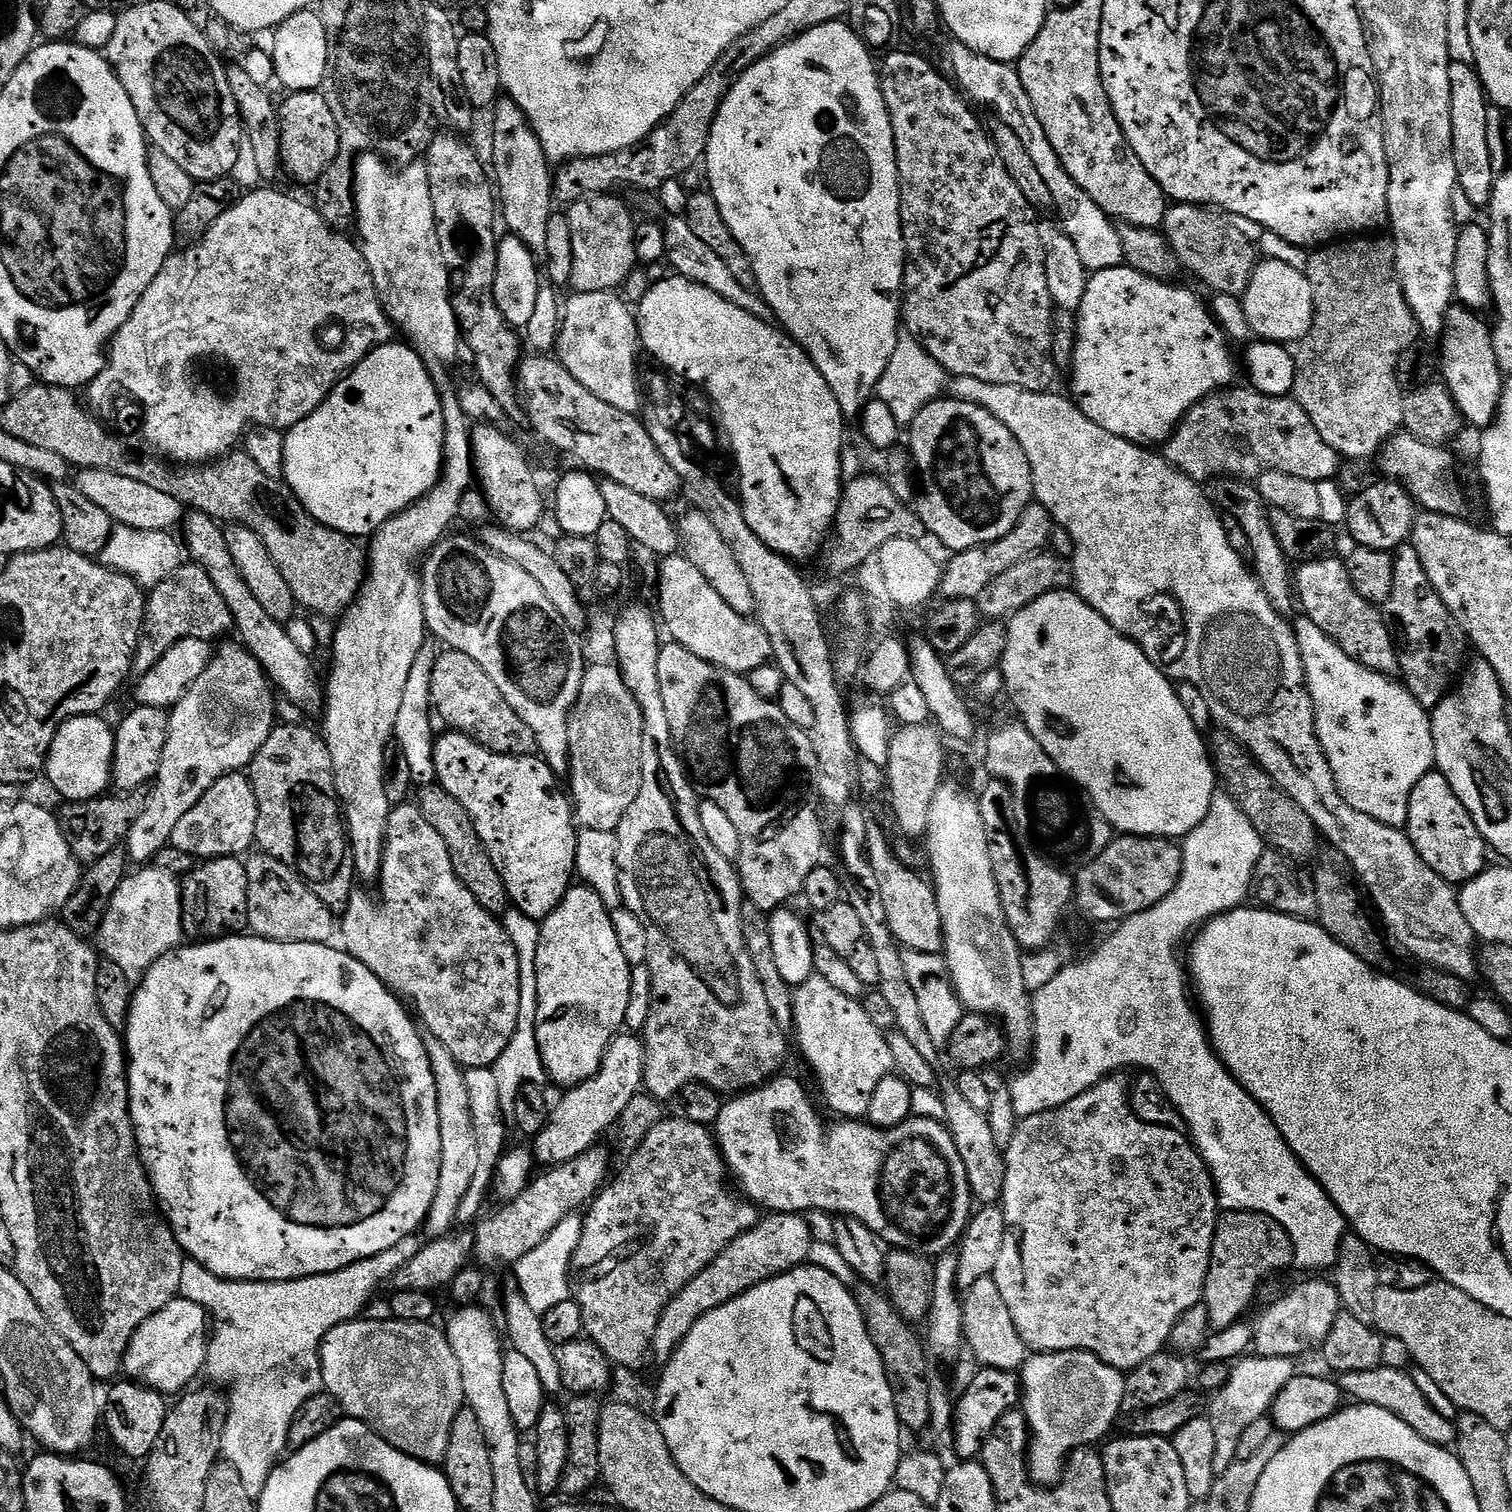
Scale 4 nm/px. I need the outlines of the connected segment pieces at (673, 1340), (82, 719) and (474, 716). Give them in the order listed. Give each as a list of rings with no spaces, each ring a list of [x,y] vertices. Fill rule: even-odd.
[[[798,1212],[765,1215],[753,1228],[746,1230],[746,1234],[734,1238],[734,1242],[730,1242],[730,1246],[726,1246],[726,1250],[722,1250],[722,1254],[718,1254],[718,1258],[714,1258],[706,1270],[702,1270],[702,1274],[686,1282],[686,1286],[669,1302],[666,1310],[662,1310],[662,1318],[658,1318],[658,1330],[654,1330],[650,1349],[654,1360],[656,1356],[657,1365],[667,1364],[686,1334],[694,1330],[694,1322],[698,1322],[698,1318],[770,1278],[807,1265],[814,1236],[811,1226],[804,1220],[807,1219]]]
[[[99,715],[94,716],[69,716],[62,727],[54,734],[54,742],[48,751],[48,763],[46,765],[46,777],[56,787],[56,792],[68,802],[77,800],[94,800],[109,791],[112,783],[112,759],[114,758],[114,735],[113,725],[100,720]]]
[[[444,650],[436,656],[436,665],[432,667],[432,707],[435,715],[448,723],[449,729],[477,740],[491,752],[503,756],[530,756],[537,751],[534,730],[510,710],[510,702],[502,698],[502,690],[490,682],[490,674],[470,658],[465,652]]]

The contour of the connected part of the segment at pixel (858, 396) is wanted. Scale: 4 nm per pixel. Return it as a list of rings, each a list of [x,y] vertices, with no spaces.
[[[839,20],[806,30],[801,36],[795,36],[782,47],[775,48],[766,58],[754,62],[754,66],[750,66],[750,70],[734,82],[730,94],[726,94],[714,118],[702,161],[702,168],[708,171],[707,191],[711,192],[714,202],[718,202],[718,210],[722,210],[726,226],[730,226],[730,234],[734,234],[738,246],[742,246],[747,254],[752,272],[756,275],[756,288],[772,307],[772,315],[779,327],[804,349],[822,378],[826,378],[826,386],[834,390],[834,398],[838,398],[838,406],[848,422],[859,421],[865,405],[877,395],[882,374],[886,374],[894,346],[898,346],[902,335],[904,231],[900,221],[900,175],[894,130],[880,89],[878,64],[872,61],[871,55],[873,53],[868,45],[860,39],[852,25]]]

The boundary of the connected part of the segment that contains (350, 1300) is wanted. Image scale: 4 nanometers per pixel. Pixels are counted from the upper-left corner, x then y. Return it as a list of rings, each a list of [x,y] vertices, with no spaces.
[[[415,1235],[402,1238],[390,1250],[374,1254],[365,1260],[354,1262],[337,1272],[323,1272],[320,1276],[307,1276],[301,1280],[224,1280],[191,1258],[182,1266],[180,1296],[185,1300],[198,1302],[208,1311],[211,1328],[208,1342],[207,1375],[217,1380],[215,1383],[228,1384],[232,1393],[227,1393],[226,1430],[220,1451],[223,1459],[238,1470],[242,1485],[248,1494],[259,1498],[273,1468],[285,1455],[287,1435],[299,1407],[312,1395],[324,1388],[322,1366],[320,1365],[320,1343],[334,1330],[334,1326],[355,1320],[368,1304],[368,1299],[380,1288],[380,1283],[391,1281],[393,1274],[414,1254],[418,1254],[421,1241]]]

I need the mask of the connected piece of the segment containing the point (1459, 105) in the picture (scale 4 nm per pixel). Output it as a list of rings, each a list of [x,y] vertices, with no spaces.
[[[1449,63],[1448,69],[1450,70],[1450,130],[1454,130],[1454,166],[1458,192],[1461,197],[1465,196],[1474,207],[1484,210],[1488,207],[1492,197],[1492,187],[1498,175],[1498,168],[1492,165],[1492,140],[1488,137],[1490,101],[1473,65]]]

